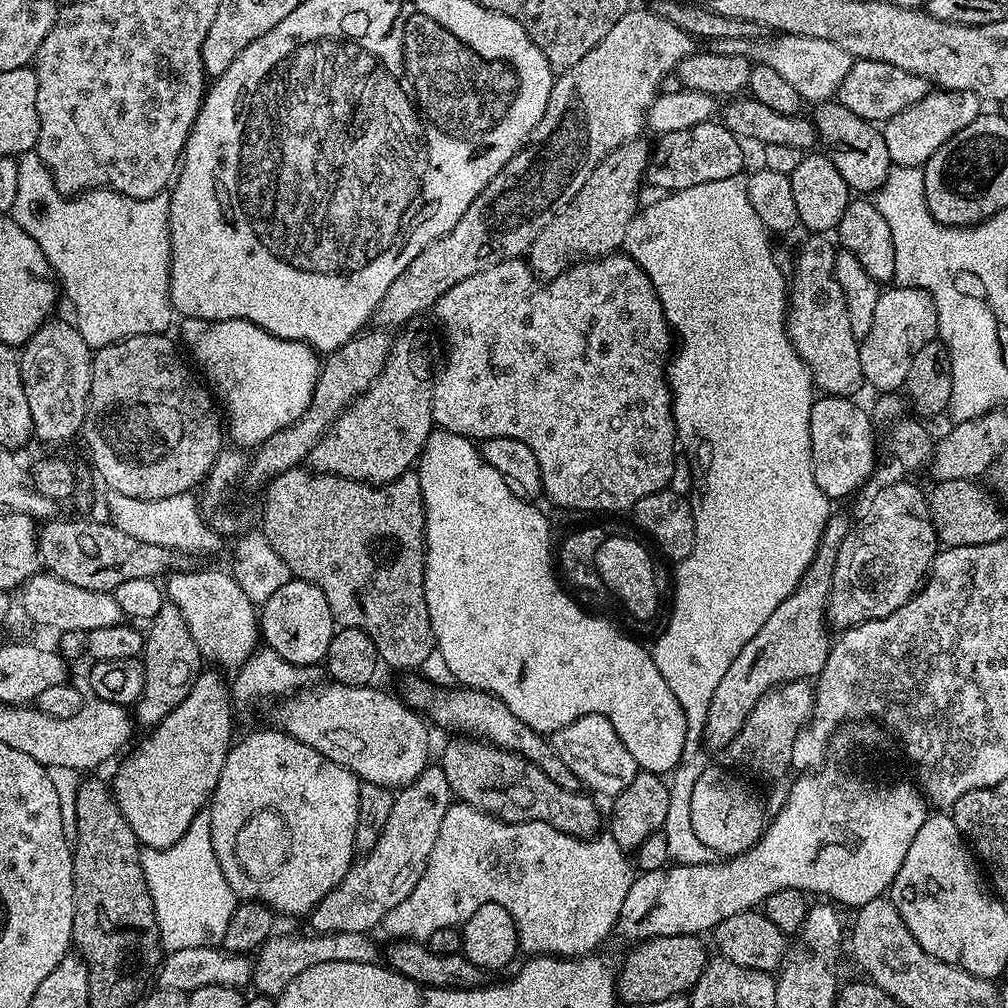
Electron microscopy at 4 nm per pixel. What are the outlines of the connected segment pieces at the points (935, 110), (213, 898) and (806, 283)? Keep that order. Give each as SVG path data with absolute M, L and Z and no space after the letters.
M938 88L929 91L906 110L892 115L883 123L881 131L891 163L904 168L923 167L950 137L981 115L980 104L982 105L981 97L974 91L950 91Z
M211 811L197 814L190 830L169 848L144 848L140 854L142 874L154 902L160 931L160 947L165 953L190 947L216 946L223 941L226 926L236 909L238 898L222 874L210 832Z
M812 234L800 248L796 256L796 269L790 272L790 295L788 298L788 319L786 327L788 337L792 339L794 350L802 358L812 376L813 385L821 393L829 396L855 397L860 387L865 387L862 366L859 365L859 343L854 338L854 330L850 330L850 314L846 310L846 298L842 294L842 286L838 286L834 274L837 245L828 241L824 234Z

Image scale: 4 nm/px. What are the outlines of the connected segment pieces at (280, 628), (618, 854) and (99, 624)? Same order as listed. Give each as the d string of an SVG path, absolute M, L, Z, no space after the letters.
M292 578L262 605L258 619L263 643L273 648L286 662L307 669L308 664L316 664L319 660L321 663L327 657L334 621L330 602L326 602L326 594L322 594L318 586Z
M453 802L446 810L438 830L438 842L430 850L430 858L422 878L394 910L386 914L382 925L389 937L398 940L426 942L434 930L463 926L486 902L494 902L506 910L516 923L520 947L528 954L547 954L565 958L579 958L597 951L596 948L617 927L626 894L634 879L634 868L625 849L614 842L611 834L597 834L591 838L571 836L541 820L511 824L497 820L480 808L463 802Z
M49 572L33 575L22 586L20 594L22 606L29 618L42 626L56 628L58 632L76 629L90 633L94 629L120 625L126 618L113 593L85 590Z

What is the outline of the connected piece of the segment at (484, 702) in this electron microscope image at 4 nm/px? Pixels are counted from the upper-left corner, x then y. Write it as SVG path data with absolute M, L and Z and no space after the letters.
M408 674L404 680L404 693L402 699L409 708L423 714L433 725L440 728L449 728L452 734L467 734L472 738L479 738L487 743L495 744L497 748L505 748L539 766L562 790L571 792L584 792L584 783L562 762L556 752L551 739L543 731L526 726L518 714L512 713L510 706L488 692L479 692L473 688L463 686L440 687L431 684L420 674Z

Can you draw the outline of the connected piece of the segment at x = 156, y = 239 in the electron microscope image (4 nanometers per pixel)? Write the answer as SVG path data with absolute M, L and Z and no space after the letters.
M34 150L21 152L17 166L18 194L10 211L11 219L46 254L49 269L76 311L74 323L89 348L104 348L131 336L167 333L174 317L169 197L161 194L139 200L108 188L67 196L56 189L48 167Z

